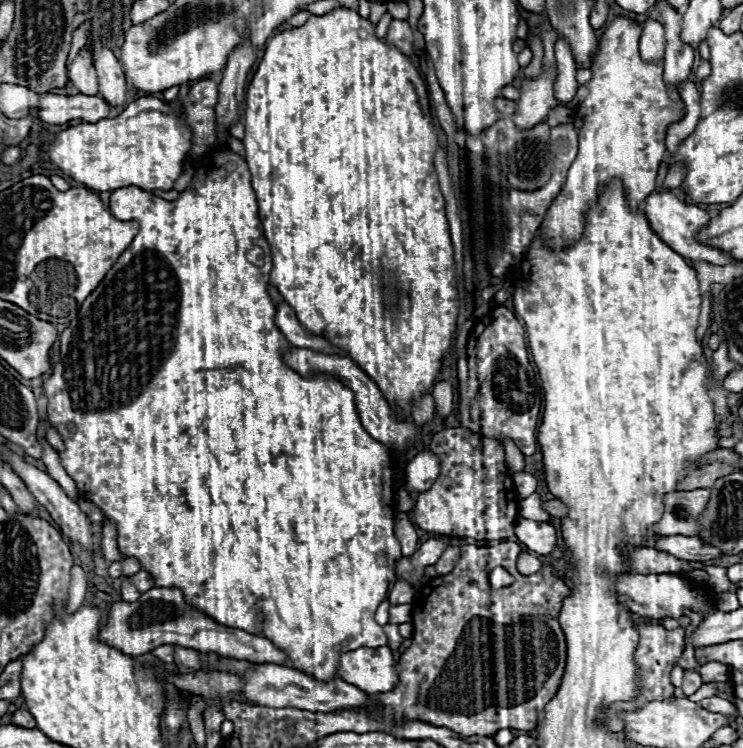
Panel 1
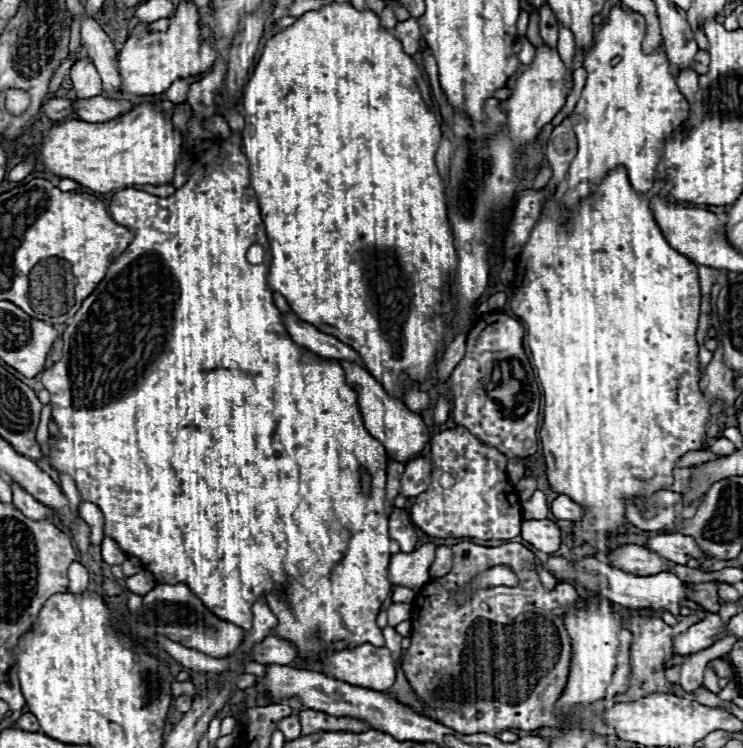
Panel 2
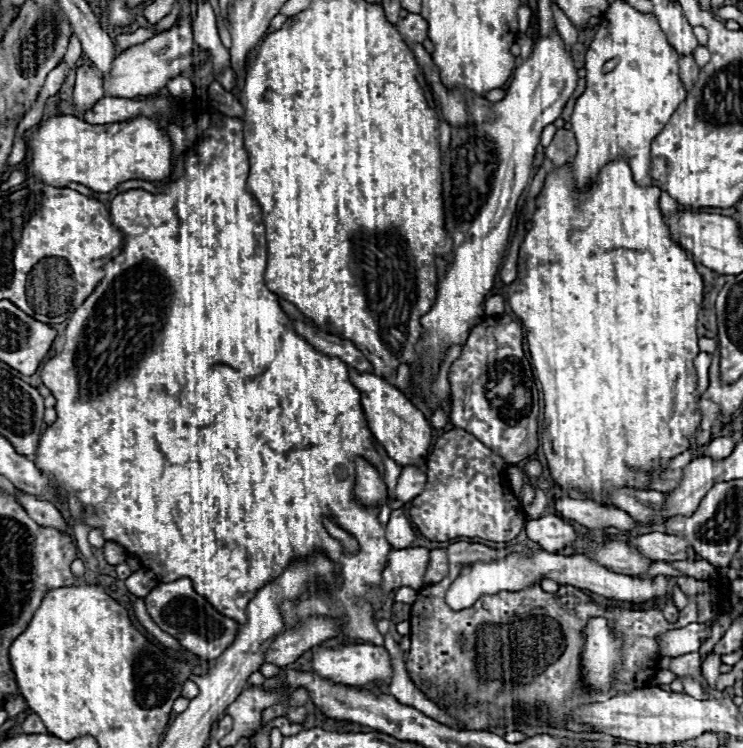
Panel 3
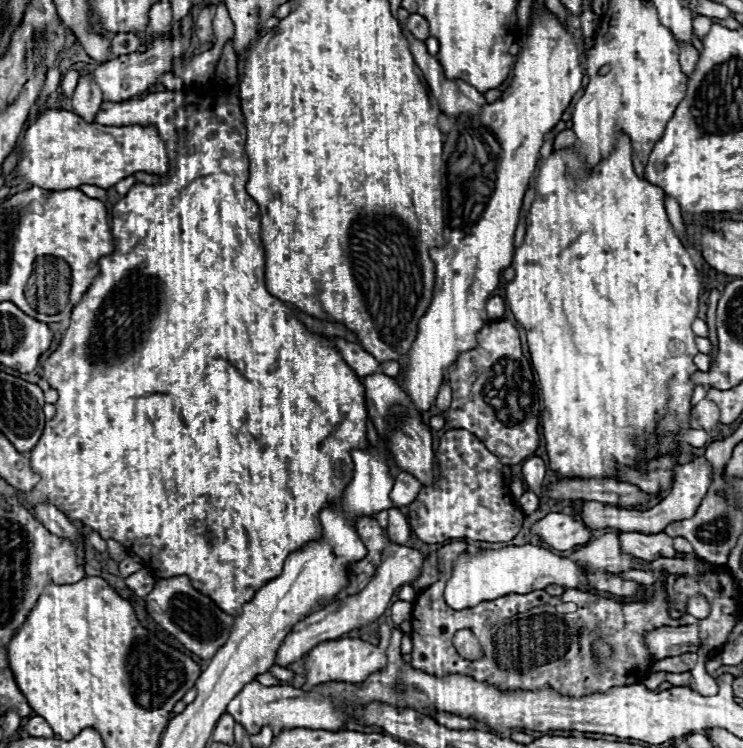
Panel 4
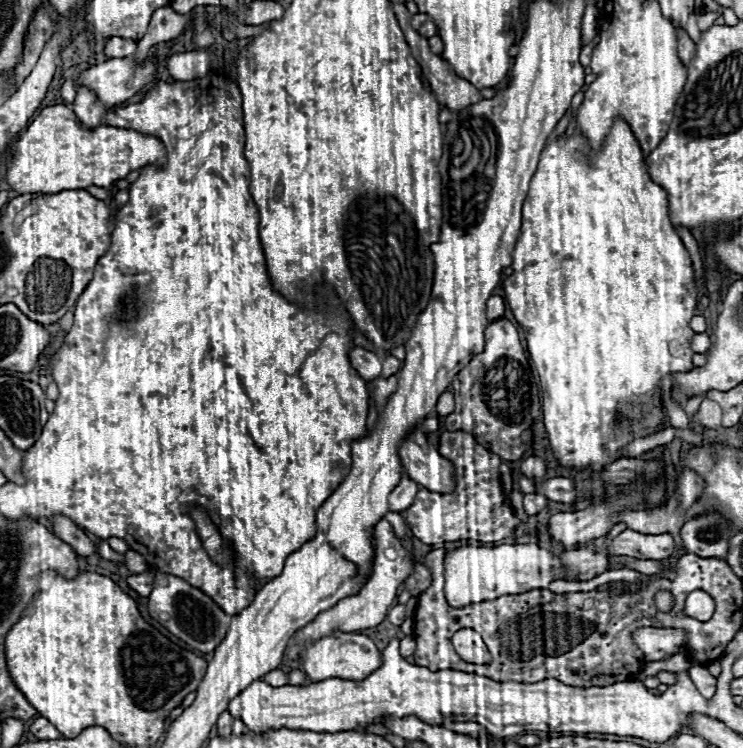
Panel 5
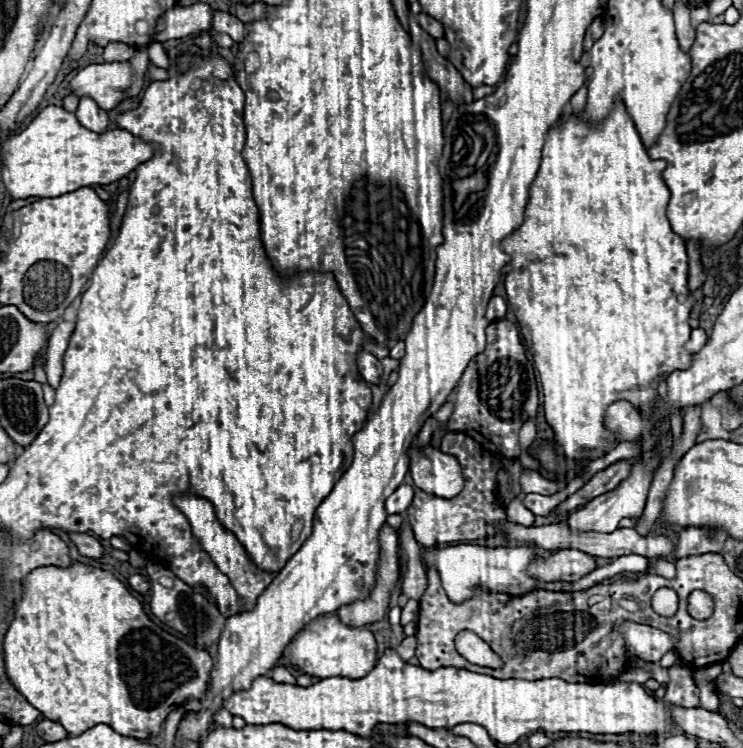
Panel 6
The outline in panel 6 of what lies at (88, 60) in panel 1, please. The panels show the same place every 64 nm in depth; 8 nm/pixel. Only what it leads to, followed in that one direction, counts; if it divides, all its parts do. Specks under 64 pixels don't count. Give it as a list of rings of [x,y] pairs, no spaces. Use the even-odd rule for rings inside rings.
[[[80,98],[80,104],[78,104],[78,110],[76,110],[76,116],[80,120],[80,124],[92,132],[106,132],[108,126],[110,126],[110,118],[108,118],[108,112],[98,108],[98,104],[90,98]]]

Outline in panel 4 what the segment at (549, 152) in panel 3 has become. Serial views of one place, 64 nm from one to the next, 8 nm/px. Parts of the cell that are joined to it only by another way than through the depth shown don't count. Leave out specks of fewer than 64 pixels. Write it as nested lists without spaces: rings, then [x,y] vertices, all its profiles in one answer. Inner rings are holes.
[[[566,128],[564,132],[560,132],[554,140],[554,148],[556,150],[562,150],[562,148],[568,148],[568,146],[574,146],[576,144],[576,134],[572,128]]]

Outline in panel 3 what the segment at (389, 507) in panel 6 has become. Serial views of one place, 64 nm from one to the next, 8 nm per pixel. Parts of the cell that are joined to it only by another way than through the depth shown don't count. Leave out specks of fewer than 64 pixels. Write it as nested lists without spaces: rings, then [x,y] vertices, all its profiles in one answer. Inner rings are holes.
[[[402,468],[402,474],[400,474],[398,484],[394,488],[394,498],[406,504],[422,492],[424,484],[426,484],[424,470],[420,470],[420,468]]]

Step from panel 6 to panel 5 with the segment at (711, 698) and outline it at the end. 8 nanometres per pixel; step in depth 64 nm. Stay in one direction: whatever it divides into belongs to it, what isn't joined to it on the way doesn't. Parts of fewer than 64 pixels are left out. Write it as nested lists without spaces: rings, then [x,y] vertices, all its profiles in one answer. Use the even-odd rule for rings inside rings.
[[[694,664],[690,670],[688,670],[692,682],[696,684],[696,688],[700,690],[700,694],[704,698],[712,698],[714,692],[716,692],[716,678],[710,676],[708,668],[702,666],[702,664]]]

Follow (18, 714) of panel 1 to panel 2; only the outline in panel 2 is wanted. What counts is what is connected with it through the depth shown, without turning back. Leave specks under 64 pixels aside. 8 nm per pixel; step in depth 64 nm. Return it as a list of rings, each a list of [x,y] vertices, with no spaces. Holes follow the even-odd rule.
[[[28,712],[28,714],[22,714],[16,724],[18,724],[18,728],[24,730],[24,732],[40,732],[40,724],[38,724],[36,716],[30,714],[30,712]]]

